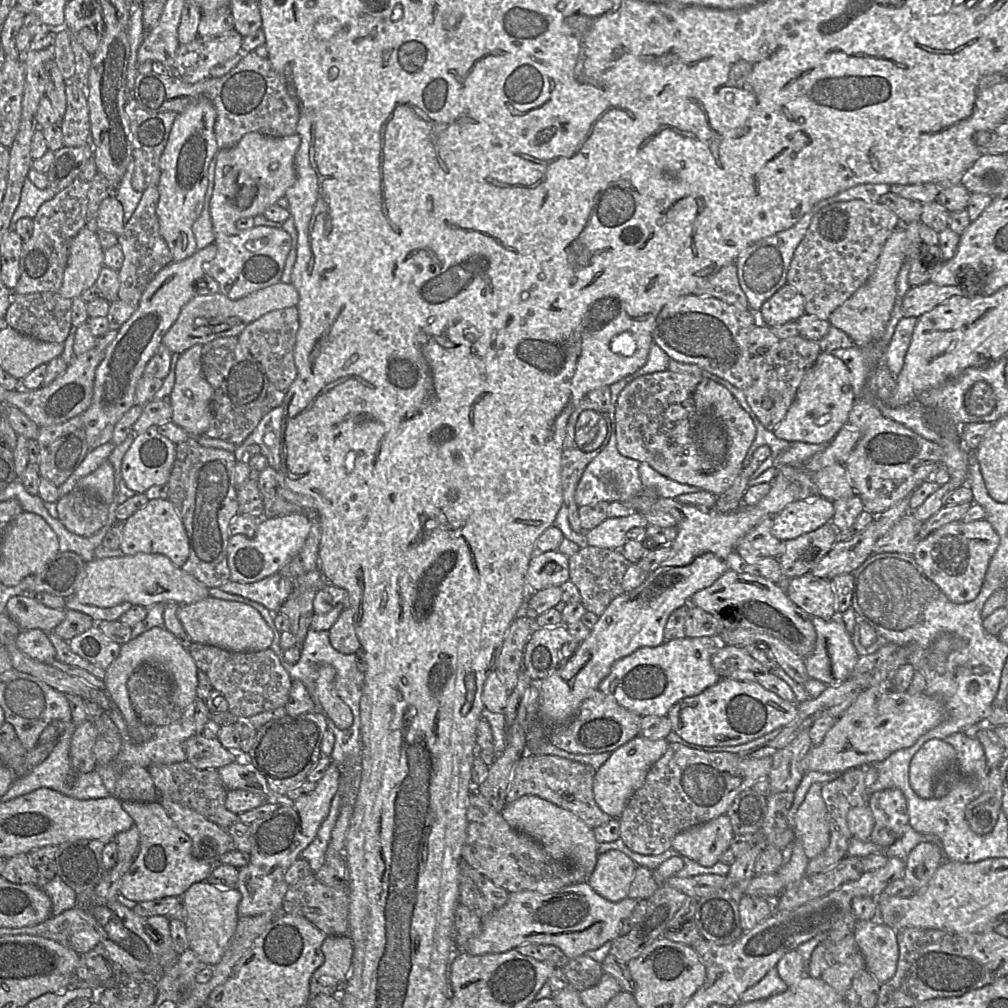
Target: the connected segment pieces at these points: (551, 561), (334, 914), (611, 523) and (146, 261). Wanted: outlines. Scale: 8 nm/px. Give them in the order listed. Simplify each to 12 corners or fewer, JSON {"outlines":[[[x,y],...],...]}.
{"outlines":[[[558,550],[532,556],[525,577],[534,591],[569,580],[569,557]],[[311,873],[289,885],[282,913],[327,936],[349,932],[348,892]],[[644,515],[609,517],[585,532],[588,546],[621,550]],[[157,187],[118,236],[124,261],[118,300],[137,305],[173,262],[159,232]]]}

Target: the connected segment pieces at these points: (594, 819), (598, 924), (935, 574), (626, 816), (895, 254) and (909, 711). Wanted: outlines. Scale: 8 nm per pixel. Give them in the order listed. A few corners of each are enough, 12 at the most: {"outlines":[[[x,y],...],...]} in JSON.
{"outlines":[[[527,753],[505,802],[545,799],[596,828],[613,818],[593,794],[596,769]],[[587,882],[509,893],[461,951],[554,945],[573,959],[618,938],[637,899]],[[946,524],[912,554],[954,603],[979,594],[1000,537]],[[679,743],[618,818],[633,852],[725,814],[768,777],[744,759]],[[900,224],[877,265],[828,319],[858,347],[877,344],[906,261]],[[886,679],[863,691],[803,758],[845,772],[912,746],[943,701]]]}

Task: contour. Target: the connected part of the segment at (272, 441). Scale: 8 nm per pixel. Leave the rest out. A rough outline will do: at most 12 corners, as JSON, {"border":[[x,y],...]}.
{"border":[[282,405],[267,413],[234,451],[240,462],[257,444],[268,466],[280,471]]}

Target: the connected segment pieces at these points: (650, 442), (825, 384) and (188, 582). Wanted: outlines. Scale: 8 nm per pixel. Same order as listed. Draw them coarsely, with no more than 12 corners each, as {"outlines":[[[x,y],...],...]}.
{"outlines":[[[716,376],[626,385],[619,453],[716,496],[756,437]],[[821,352],[804,375],[779,439],[829,443],[855,401],[851,373]],[[162,554],[86,562],[88,606],[188,605],[209,589]]]}

